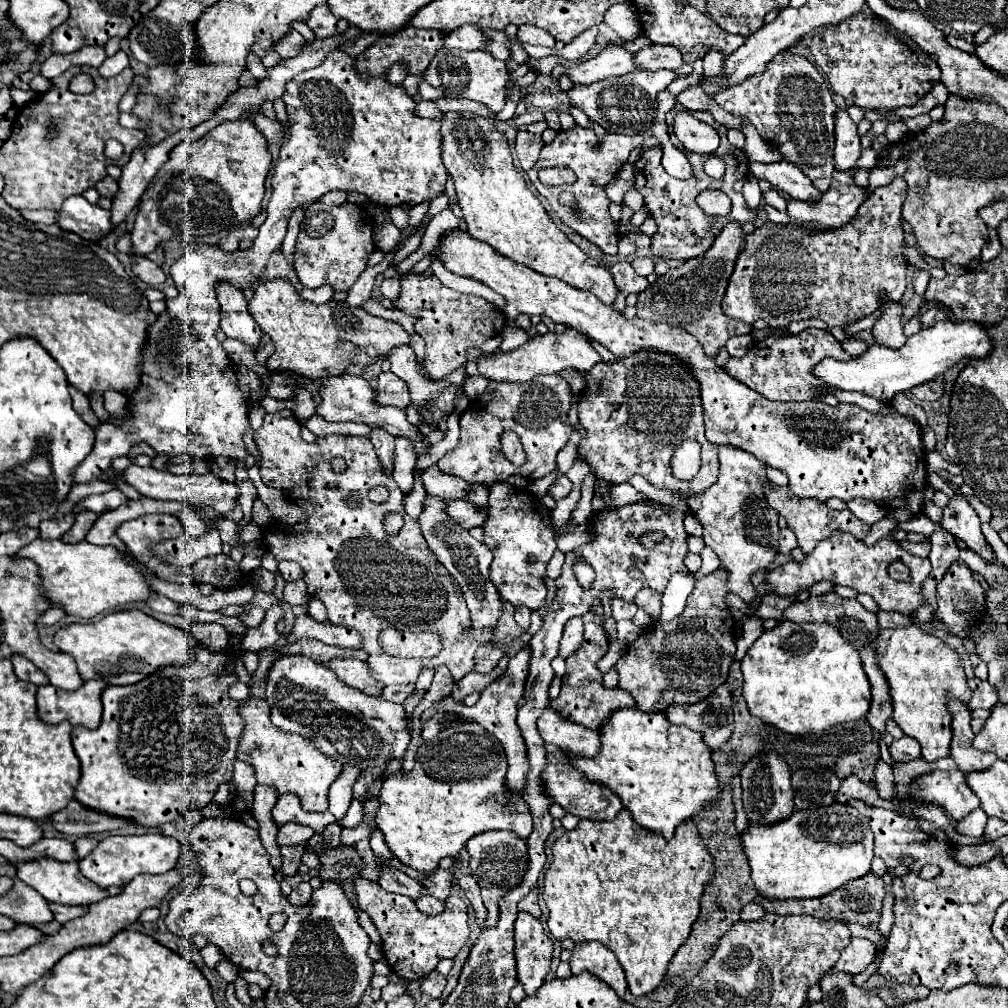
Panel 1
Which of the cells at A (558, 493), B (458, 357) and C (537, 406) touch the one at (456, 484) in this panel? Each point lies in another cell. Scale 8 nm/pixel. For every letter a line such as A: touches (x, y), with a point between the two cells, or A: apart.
A: apart
B: apart
C: touches (453, 475)

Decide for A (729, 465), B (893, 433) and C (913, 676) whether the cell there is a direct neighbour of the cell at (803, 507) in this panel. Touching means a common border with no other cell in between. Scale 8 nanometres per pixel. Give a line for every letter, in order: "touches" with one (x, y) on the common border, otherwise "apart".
A: touches (768, 503)
B: touches (804, 497)
C: apart

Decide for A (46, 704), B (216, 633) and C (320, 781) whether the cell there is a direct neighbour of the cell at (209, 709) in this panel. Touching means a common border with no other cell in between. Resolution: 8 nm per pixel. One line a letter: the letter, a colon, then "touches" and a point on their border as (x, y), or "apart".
A: touches (101, 714)
B: touches (211, 650)
C: touches (241, 730)

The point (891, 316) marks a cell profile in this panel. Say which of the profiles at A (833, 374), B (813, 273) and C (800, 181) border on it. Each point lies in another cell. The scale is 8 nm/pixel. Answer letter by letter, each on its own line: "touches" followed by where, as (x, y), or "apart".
A: touches (892, 347)
B: touches (888, 300)
C: apart

